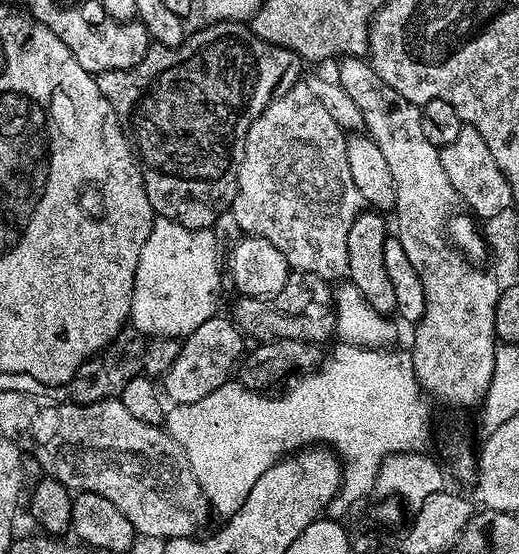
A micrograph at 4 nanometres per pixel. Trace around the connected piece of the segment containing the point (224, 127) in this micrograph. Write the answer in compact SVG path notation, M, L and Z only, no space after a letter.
M231 19L205 26L209 27L192 32L178 47L150 46L139 65L131 69L102 71L96 76L99 93L111 101L131 136L154 212L193 231L212 228L214 221L232 208L247 129L273 99L298 86L303 67L294 51L263 41L244 22Z

